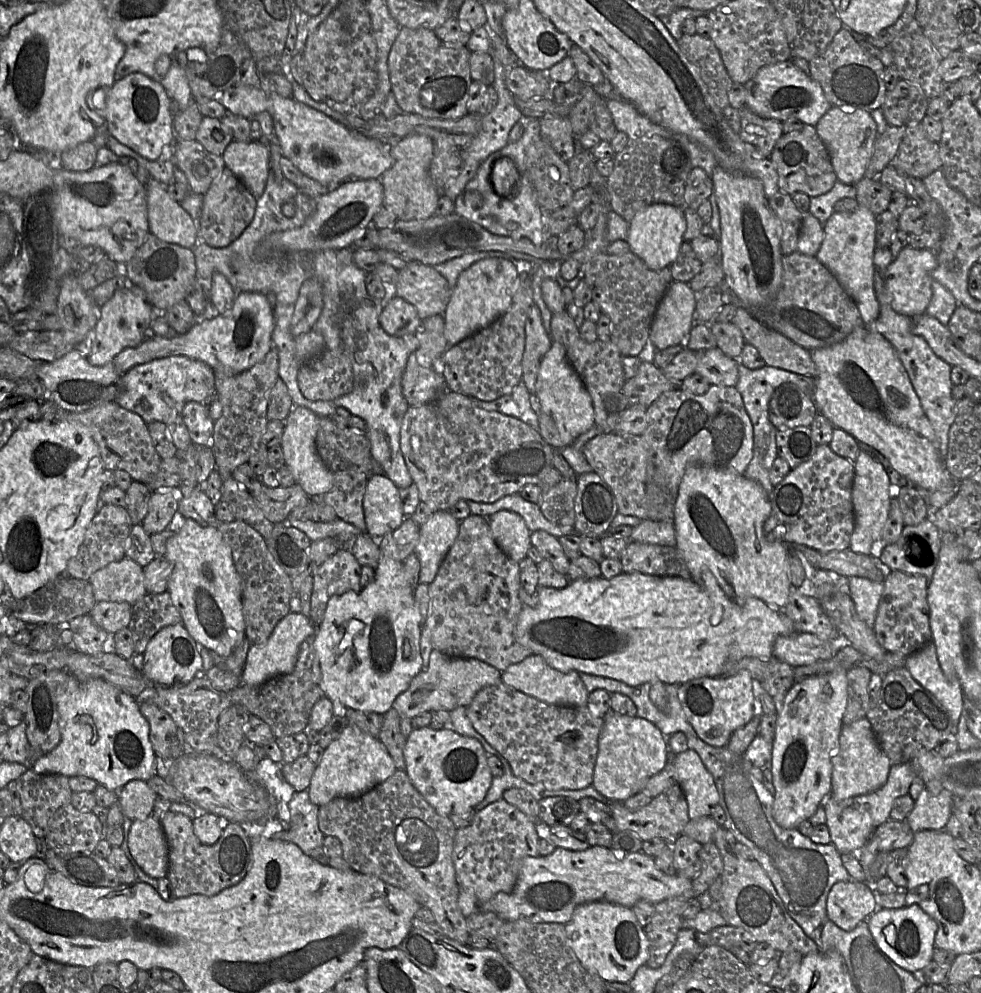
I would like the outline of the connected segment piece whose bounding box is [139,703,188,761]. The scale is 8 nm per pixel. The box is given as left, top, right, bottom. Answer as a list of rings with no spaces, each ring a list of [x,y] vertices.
[[[139,703],[139,710],[149,723],[149,740],[157,757],[174,761],[188,751],[181,729],[167,712],[152,703]]]

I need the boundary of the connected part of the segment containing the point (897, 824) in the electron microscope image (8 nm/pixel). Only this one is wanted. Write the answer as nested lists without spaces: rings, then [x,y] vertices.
[[[888,820],[874,830],[870,840],[876,843],[879,852],[891,852],[894,849],[908,847],[914,838],[915,832],[906,820]]]

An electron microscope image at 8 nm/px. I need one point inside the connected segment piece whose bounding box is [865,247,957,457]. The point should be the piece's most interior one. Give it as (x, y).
(930, 376)

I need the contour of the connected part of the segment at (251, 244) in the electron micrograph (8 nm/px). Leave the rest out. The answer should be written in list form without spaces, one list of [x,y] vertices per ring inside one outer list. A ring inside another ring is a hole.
[[[269,163],[269,174],[265,190],[261,197],[257,199],[253,220],[242,235],[225,248],[214,248],[201,241],[198,241],[194,246],[196,279],[203,286],[205,296],[208,296],[208,301],[212,276],[214,273],[219,272],[227,278],[237,293],[256,292],[265,295],[270,291],[276,295],[277,302],[293,305],[297,301],[302,283],[310,278],[318,279],[322,285],[324,305],[312,330],[324,337],[326,349],[342,349],[344,351],[350,359],[354,377],[352,391],[333,401],[340,404],[340,407],[349,410],[352,415],[359,416],[365,420],[367,425],[366,436],[371,444],[371,456],[374,461],[382,467],[383,473],[399,489],[406,488],[413,483],[413,480],[401,452],[400,430],[403,417],[410,405],[403,396],[401,382],[408,357],[412,353],[412,341],[408,342],[408,339],[391,336],[381,327],[379,316],[383,310],[385,300],[376,299],[367,293],[365,287],[366,272],[355,265],[353,261],[353,248],[294,252],[281,251],[273,248],[270,244],[266,244],[262,248],[263,244],[273,233],[302,226],[315,212],[316,207],[317,199],[299,191],[297,186],[288,179],[284,178],[281,182],[277,182]],[[288,198],[295,198],[296,201],[296,212],[292,217],[286,217],[281,209],[283,202]]]

